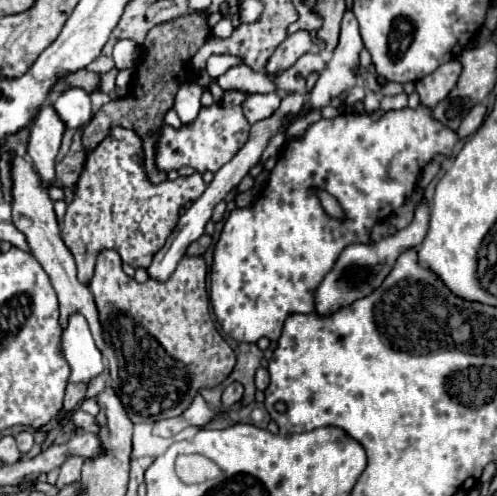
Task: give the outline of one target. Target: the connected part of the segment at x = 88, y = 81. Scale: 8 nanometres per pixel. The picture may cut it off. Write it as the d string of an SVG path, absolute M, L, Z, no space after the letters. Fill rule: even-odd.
M79 69L75 73L67 73L67 75L61 77L61 81L71 85L71 87L81 87L81 89L85 89L89 93L97 91L97 87L99 87L99 75L87 71L87 69Z

